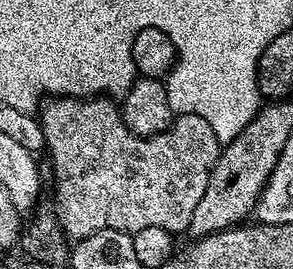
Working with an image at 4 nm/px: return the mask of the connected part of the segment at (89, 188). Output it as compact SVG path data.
M60 95L42 104L37 115L43 130L46 154L51 154L51 171L55 174L53 198L59 213L59 224L68 240L78 241L98 231L134 233L157 225L172 233L186 232L201 197L213 165L219 159L221 144L205 117L180 115L169 129L142 139L125 125L120 104L111 97L76 97Z

